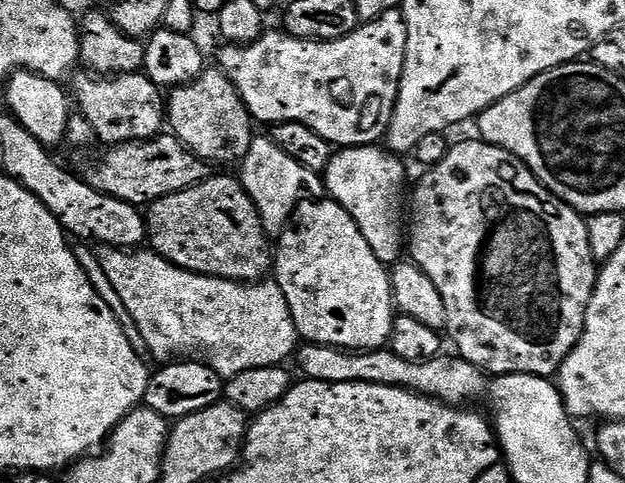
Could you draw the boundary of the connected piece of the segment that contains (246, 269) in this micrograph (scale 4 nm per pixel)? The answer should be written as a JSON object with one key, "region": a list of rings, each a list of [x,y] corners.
{"region":[[[213,174],[198,185],[185,191],[170,193],[155,199],[146,211],[146,243],[157,255],[184,271],[209,275],[215,279],[233,279],[235,283],[255,283],[269,274],[274,263],[274,251],[268,243],[270,237],[264,231],[254,201],[246,193],[239,178]]]}

